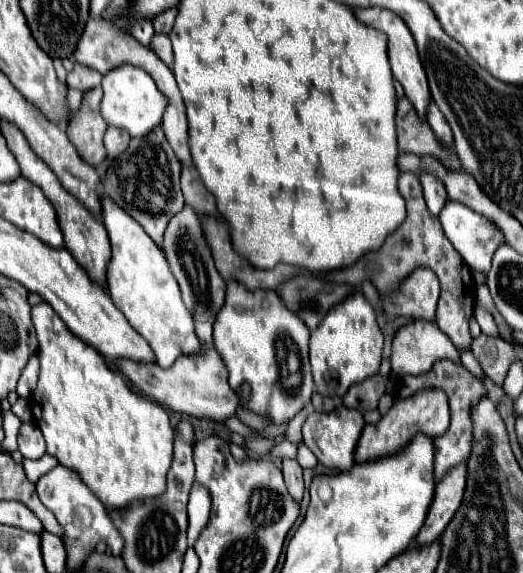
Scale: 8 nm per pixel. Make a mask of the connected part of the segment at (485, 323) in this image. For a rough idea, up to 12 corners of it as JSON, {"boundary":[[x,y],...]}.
{"boundary":[[484,308],[474,310],[482,332],[498,336],[494,320]]}

